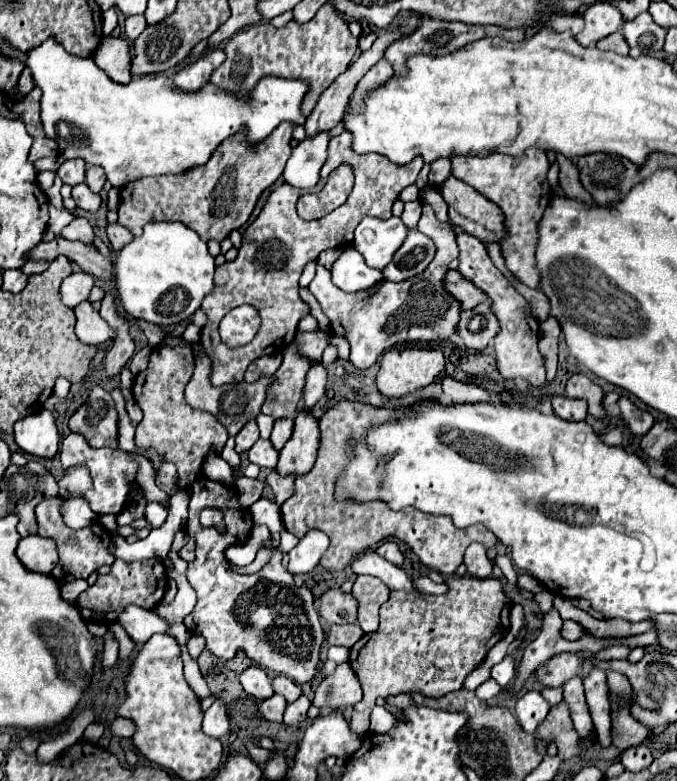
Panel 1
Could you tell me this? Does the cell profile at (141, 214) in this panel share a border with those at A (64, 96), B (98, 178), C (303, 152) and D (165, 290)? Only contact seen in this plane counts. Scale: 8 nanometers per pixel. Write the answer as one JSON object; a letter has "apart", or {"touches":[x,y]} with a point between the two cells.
{"A":{"touches":[212,154]},"B":"apart","C":{"touches":[286,162]},"D":{"touches":[172,221]}}

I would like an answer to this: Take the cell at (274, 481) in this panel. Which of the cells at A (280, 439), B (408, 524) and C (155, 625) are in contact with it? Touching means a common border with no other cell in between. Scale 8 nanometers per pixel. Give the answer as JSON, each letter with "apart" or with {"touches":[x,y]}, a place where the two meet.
{"A":"apart","B":{"touches":[292,492]},"C":"apart"}

